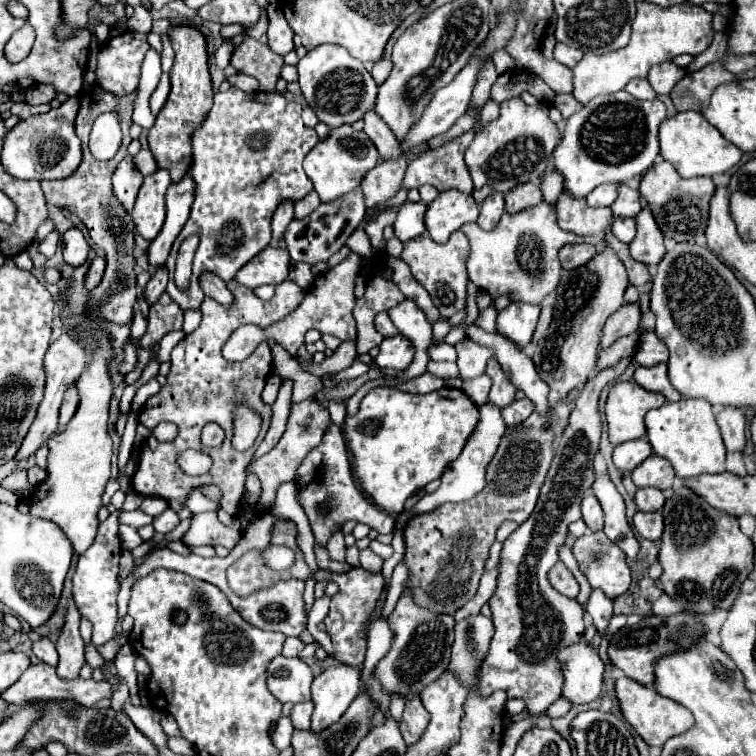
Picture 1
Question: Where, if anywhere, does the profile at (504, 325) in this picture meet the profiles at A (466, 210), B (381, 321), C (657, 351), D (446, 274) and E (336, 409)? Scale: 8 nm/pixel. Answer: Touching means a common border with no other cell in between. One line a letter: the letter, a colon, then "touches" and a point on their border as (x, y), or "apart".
A: apart
B: apart
C: apart
D: apart
E: apart

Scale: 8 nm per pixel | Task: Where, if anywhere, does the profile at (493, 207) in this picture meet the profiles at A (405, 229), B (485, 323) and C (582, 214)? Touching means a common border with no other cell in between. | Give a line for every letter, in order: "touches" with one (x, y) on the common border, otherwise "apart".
A: apart
B: apart
C: apart

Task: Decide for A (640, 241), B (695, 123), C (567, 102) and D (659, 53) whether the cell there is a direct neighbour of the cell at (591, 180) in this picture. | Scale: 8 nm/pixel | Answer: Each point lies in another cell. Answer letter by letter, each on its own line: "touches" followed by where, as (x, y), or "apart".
A: apart
B: touches (658, 137)
C: touches (574, 113)
D: touches (603, 94)

